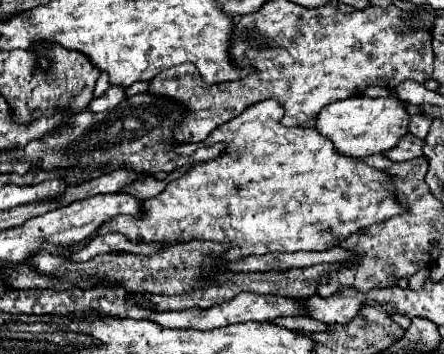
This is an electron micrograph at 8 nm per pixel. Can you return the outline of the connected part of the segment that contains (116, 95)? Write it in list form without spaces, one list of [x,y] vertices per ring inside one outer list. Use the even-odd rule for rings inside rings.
[[[109,86],[103,96],[91,100],[89,108],[91,108],[93,112],[103,112],[103,110],[107,110],[107,108],[117,106],[117,104],[119,104],[121,100],[125,100],[125,98],[127,98],[127,96],[125,96],[125,88],[123,88],[123,86]]]

